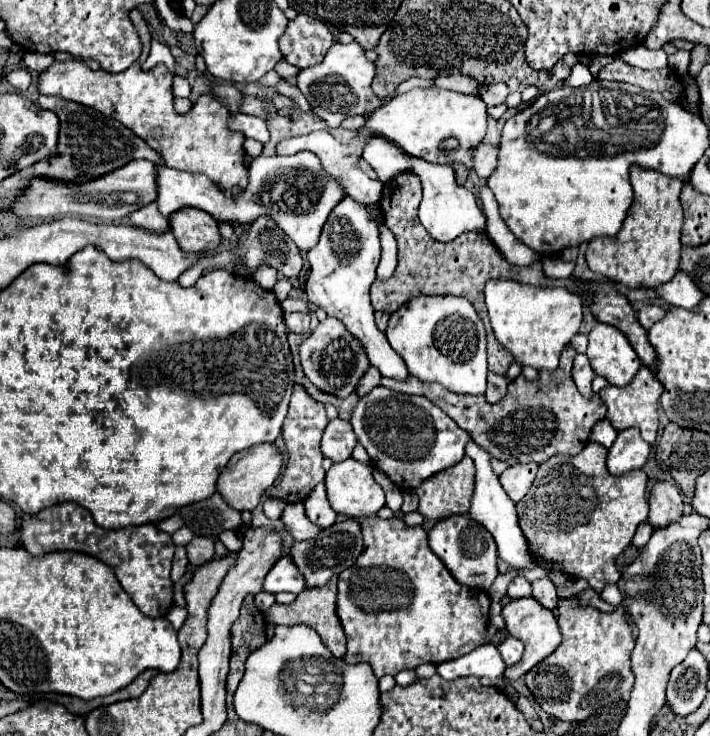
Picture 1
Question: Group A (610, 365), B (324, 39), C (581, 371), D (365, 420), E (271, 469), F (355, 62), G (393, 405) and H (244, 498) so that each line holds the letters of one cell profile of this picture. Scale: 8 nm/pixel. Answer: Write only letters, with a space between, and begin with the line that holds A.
A
B
C
D G
E H
F

